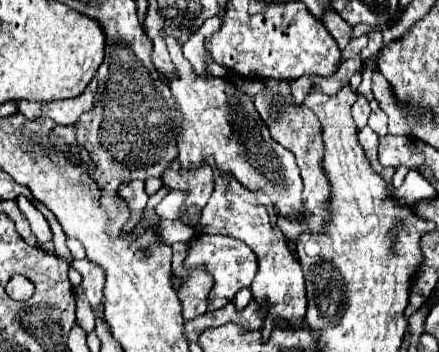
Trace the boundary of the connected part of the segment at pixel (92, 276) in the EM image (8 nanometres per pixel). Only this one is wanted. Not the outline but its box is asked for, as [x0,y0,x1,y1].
[72,259,106,311]

